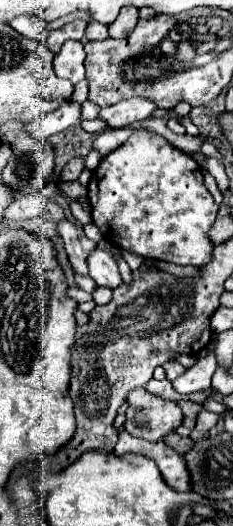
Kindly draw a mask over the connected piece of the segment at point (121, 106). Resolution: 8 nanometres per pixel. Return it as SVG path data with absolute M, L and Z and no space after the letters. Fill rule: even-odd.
M133 98L117 102L109 108L101 108L99 118L103 118L111 128L123 128L149 118L157 110L157 104L149 98Z

